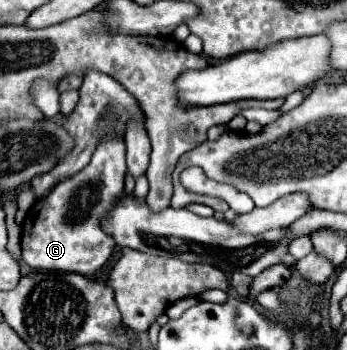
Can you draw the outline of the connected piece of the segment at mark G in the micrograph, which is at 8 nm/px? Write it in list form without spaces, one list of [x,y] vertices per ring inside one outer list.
[[[121,135],[103,139],[83,171],[61,181],[47,199],[37,201],[29,209],[21,237],[23,261],[38,271],[95,273],[115,247],[115,241],[111,241],[99,225],[99,213],[115,205],[115,197],[123,191],[125,171],[125,139]]]

